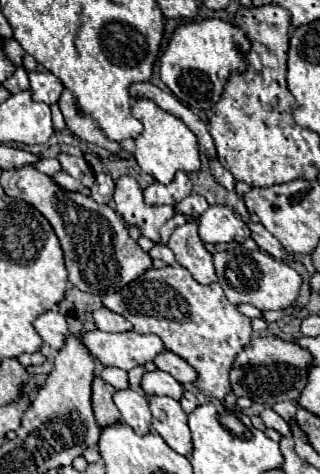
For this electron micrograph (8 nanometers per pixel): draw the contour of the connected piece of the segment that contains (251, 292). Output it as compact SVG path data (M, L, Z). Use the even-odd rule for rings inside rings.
M231 241L225 245L223 251L213 253L215 271L219 277L219 285L223 287L227 299L233 305L239 303L251 303L261 311L267 309L287 309L295 303L301 287L299 273L289 267L285 261L277 261L269 253L261 249L245 249L241 243Z

